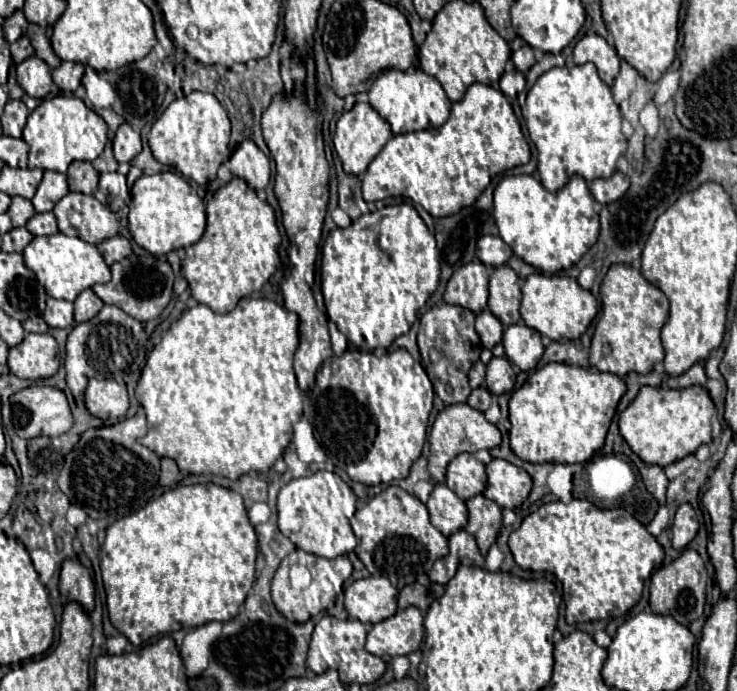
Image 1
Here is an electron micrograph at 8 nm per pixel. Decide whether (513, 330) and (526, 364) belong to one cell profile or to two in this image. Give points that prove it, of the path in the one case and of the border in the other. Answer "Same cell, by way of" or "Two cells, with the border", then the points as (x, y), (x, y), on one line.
Same cell, by way of (519, 358)

